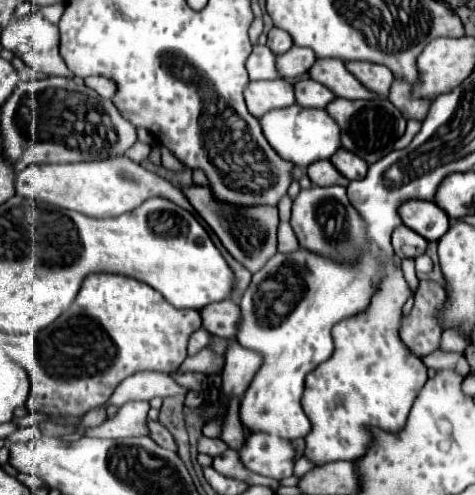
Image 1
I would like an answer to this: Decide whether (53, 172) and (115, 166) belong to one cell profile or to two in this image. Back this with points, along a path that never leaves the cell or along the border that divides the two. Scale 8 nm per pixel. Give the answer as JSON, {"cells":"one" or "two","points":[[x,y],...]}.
{"cells":"one","points":[[84,174]]}

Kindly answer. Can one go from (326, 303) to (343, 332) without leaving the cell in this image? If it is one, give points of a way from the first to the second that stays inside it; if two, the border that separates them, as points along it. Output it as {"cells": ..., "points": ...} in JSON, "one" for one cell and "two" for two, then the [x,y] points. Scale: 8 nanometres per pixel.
{"cells":"two","points":[[321,365],[324,361],[329,360],[334,352],[331,334],[334,325],[366,310],[371,301]]}

